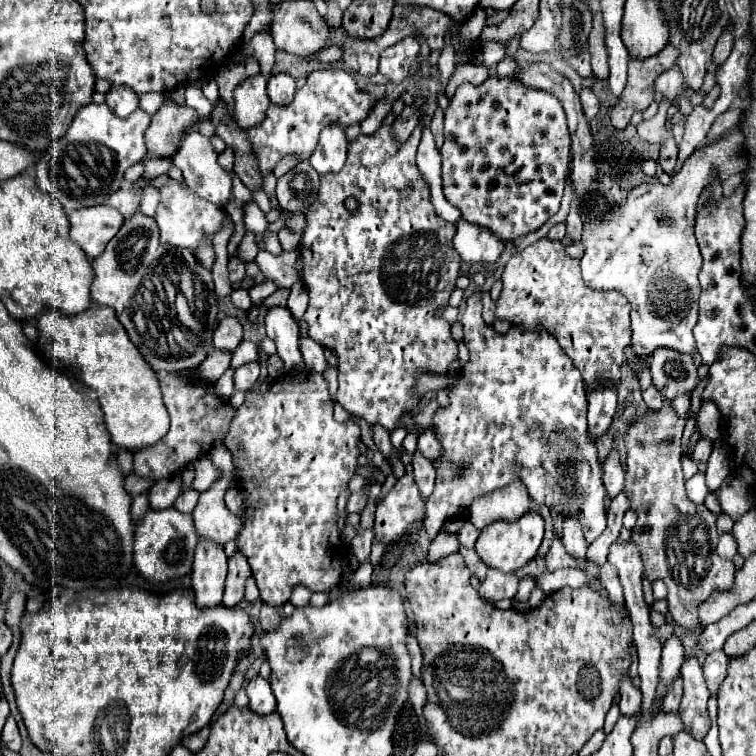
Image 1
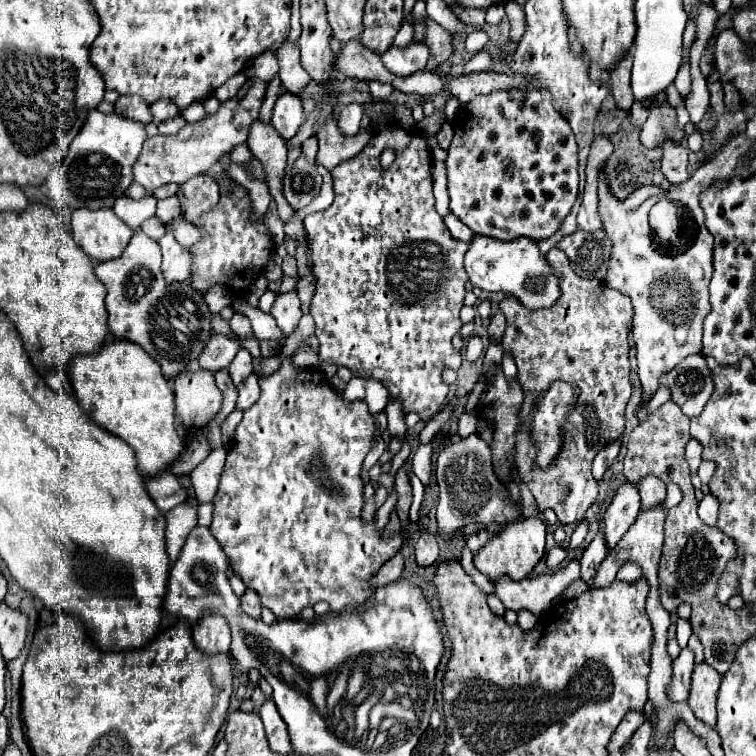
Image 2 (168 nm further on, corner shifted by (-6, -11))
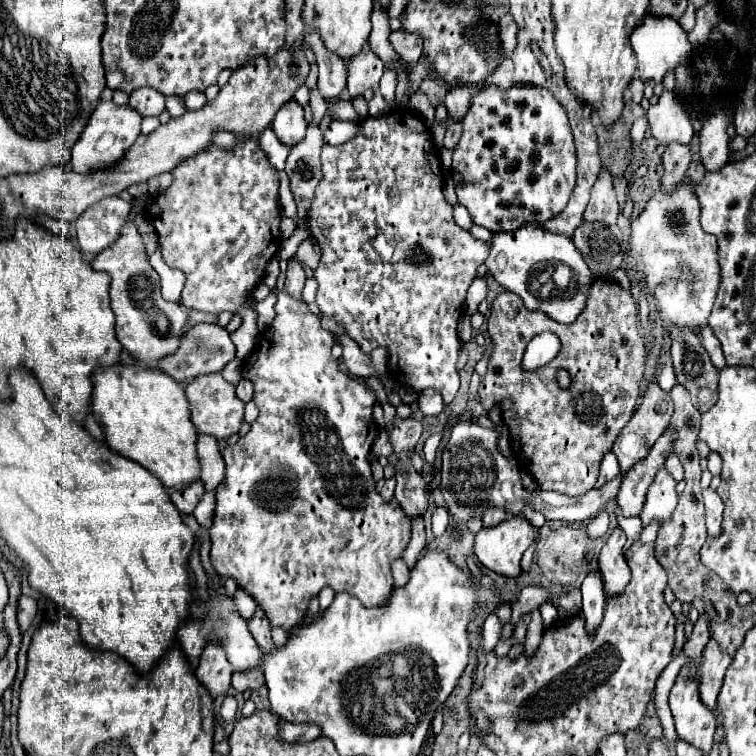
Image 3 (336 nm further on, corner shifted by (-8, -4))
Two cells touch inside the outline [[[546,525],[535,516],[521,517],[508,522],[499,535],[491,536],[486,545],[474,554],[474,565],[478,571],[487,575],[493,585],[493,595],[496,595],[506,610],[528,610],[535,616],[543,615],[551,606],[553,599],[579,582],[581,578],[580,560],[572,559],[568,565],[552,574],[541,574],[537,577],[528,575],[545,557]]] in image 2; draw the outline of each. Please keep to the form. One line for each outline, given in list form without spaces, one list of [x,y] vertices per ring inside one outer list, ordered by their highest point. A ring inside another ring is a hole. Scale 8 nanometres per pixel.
[[[535,516],[521,517],[508,522],[499,535],[491,536],[486,545],[474,554],[474,565],[490,580],[506,574],[514,581],[521,581],[545,557],[546,525]]]
[[[572,559],[568,565],[552,574],[526,576],[521,581],[514,581],[504,574],[491,582],[493,595],[502,601],[506,610],[528,610],[539,616],[553,606],[555,597],[561,596],[565,589],[579,582],[580,578],[580,560]]]

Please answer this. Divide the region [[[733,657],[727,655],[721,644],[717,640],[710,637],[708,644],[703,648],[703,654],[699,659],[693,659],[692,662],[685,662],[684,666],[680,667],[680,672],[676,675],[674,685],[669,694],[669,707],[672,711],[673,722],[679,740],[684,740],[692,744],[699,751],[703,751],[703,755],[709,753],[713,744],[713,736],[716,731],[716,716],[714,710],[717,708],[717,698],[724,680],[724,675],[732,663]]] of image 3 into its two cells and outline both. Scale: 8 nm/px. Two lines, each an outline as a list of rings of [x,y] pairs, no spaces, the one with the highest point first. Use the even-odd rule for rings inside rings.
[[[710,637],[708,644],[703,648],[702,667],[699,673],[699,697],[709,710],[716,710],[717,698],[724,680],[724,675],[733,661],[727,655],[721,644]]]
[[[693,659],[692,662],[685,662],[680,667],[680,672],[676,675],[674,685],[669,694],[669,707],[672,711],[673,722],[679,740],[684,740],[692,744],[703,755],[709,753],[713,744],[713,736],[716,731],[716,716],[713,710],[704,705],[699,697],[699,673],[703,659]]]

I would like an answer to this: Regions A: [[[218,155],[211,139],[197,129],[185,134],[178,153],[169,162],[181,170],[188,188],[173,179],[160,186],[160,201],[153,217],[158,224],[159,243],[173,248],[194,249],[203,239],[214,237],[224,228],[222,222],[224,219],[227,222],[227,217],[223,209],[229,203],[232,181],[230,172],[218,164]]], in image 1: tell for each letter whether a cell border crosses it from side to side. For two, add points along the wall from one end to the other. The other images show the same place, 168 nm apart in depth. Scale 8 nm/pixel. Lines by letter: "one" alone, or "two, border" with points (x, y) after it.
A: two, border (188, 187), (199, 196), (222, 209)

